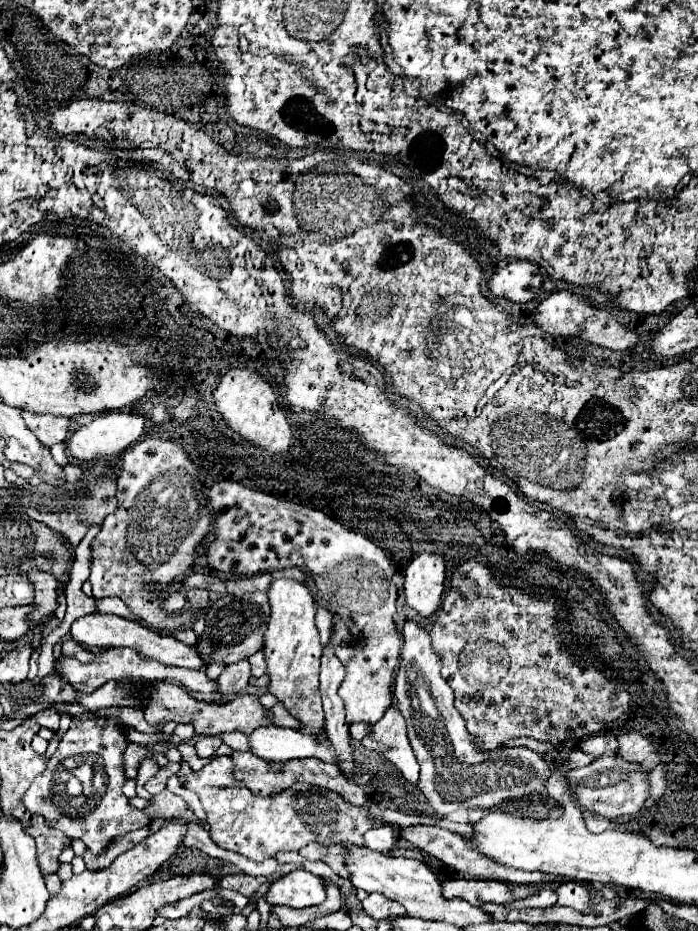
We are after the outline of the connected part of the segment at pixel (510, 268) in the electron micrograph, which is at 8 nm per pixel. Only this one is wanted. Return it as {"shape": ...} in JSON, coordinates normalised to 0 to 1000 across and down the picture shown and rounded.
{"shape":[[[729,280],[723,287],[709,287],[703,298],[698,300],[698,308],[709,319],[721,319],[729,321],[732,325],[755,325],[761,321],[769,319],[772,310],[775,310],[775,289],[772,285],[761,282],[761,280]]]}

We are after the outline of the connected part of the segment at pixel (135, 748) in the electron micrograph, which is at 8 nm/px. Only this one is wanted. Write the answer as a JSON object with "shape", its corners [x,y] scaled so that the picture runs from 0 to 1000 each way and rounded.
{"shape":[[[185,798],[182,805],[179,805],[179,811],[176,811],[176,824],[179,824],[179,835],[182,837],[191,837],[196,832],[196,824],[202,822],[202,817],[208,815],[213,807],[202,800],[193,800],[193,798]]]}

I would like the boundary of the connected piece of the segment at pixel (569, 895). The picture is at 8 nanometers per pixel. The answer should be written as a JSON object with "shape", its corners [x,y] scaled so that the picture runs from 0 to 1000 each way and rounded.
{"shape":[[[807,946],[801,953],[798,953],[798,961],[801,961],[801,968],[798,972],[807,972],[807,974],[818,974],[824,979],[838,979],[847,970],[844,966],[844,955],[838,951],[830,951],[827,946]]]}

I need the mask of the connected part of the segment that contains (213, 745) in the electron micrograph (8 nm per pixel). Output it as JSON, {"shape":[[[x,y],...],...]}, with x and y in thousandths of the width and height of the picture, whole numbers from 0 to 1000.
{"shape":[[[285,792],[282,798],[279,798],[279,805],[282,805],[285,813],[297,813],[299,815],[311,807],[314,800],[317,800],[314,792]]]}

